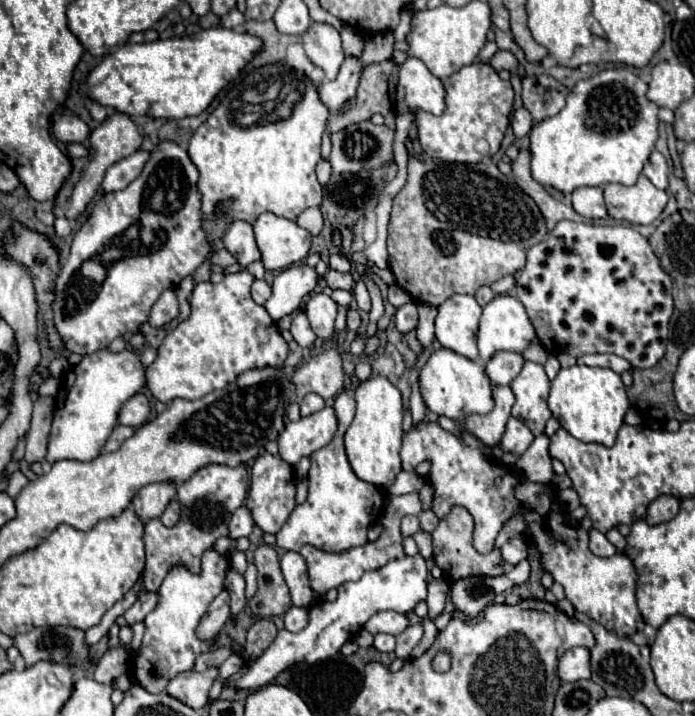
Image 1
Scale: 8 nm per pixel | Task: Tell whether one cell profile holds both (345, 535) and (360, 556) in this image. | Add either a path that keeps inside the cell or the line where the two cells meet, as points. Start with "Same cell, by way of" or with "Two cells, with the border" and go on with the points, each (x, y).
Two cells, with the border (299, 552), (304, 546), (313, 546), (327, 553), (342, 553), (343, 551), (366, 545), (368, 542)

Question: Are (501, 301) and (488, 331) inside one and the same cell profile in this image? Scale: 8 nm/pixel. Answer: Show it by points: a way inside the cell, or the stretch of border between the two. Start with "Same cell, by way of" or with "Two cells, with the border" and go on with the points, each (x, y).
Same cell, by way of (494, 316)

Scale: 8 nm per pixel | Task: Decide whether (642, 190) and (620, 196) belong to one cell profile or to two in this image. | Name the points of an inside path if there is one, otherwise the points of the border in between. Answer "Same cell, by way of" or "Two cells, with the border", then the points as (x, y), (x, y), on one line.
Same cell, by way of (631, 195)

